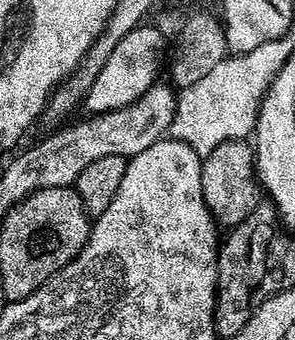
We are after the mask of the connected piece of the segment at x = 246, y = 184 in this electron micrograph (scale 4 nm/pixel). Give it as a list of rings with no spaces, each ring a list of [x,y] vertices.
[[[229,139],[219,144],[201,163],[203,200],[221,228],[238,226],[263,201],[261,183],[257,180],[257,156],[246,139]]]

